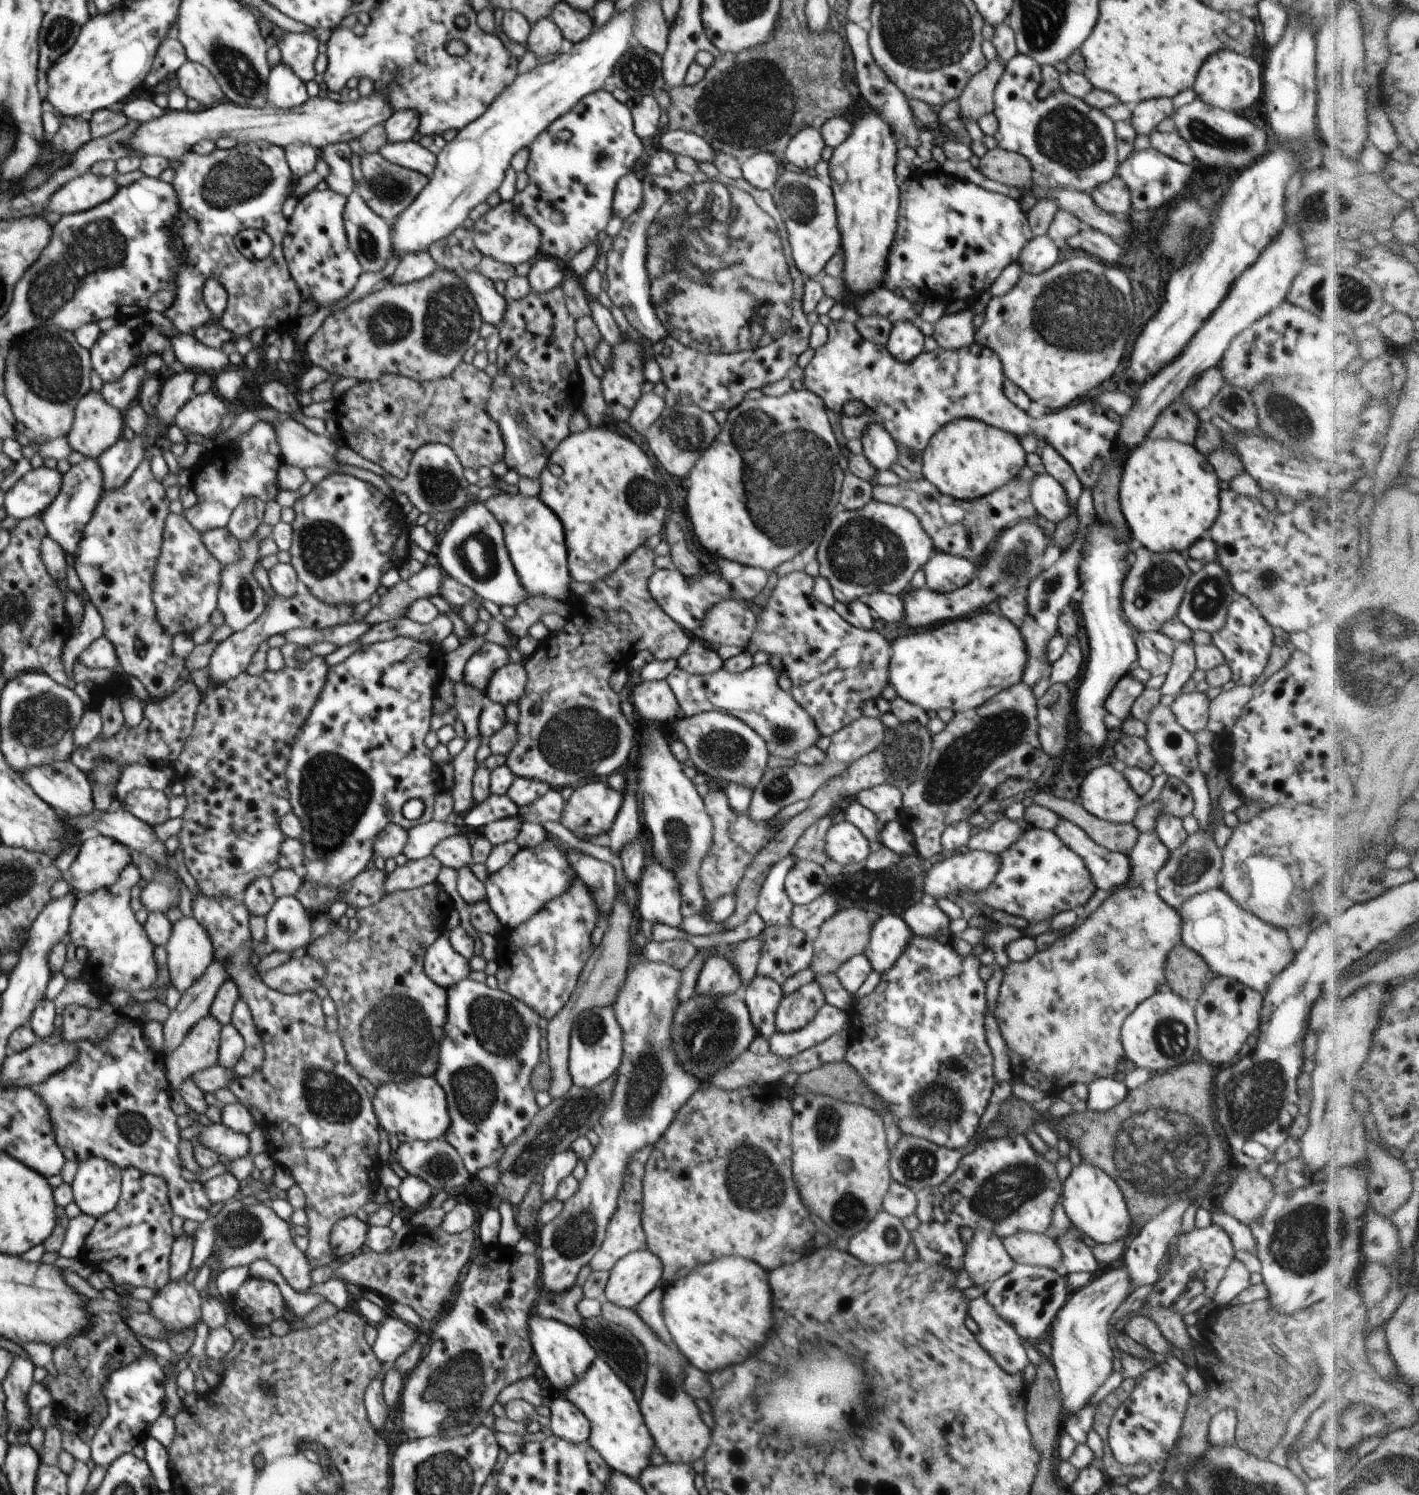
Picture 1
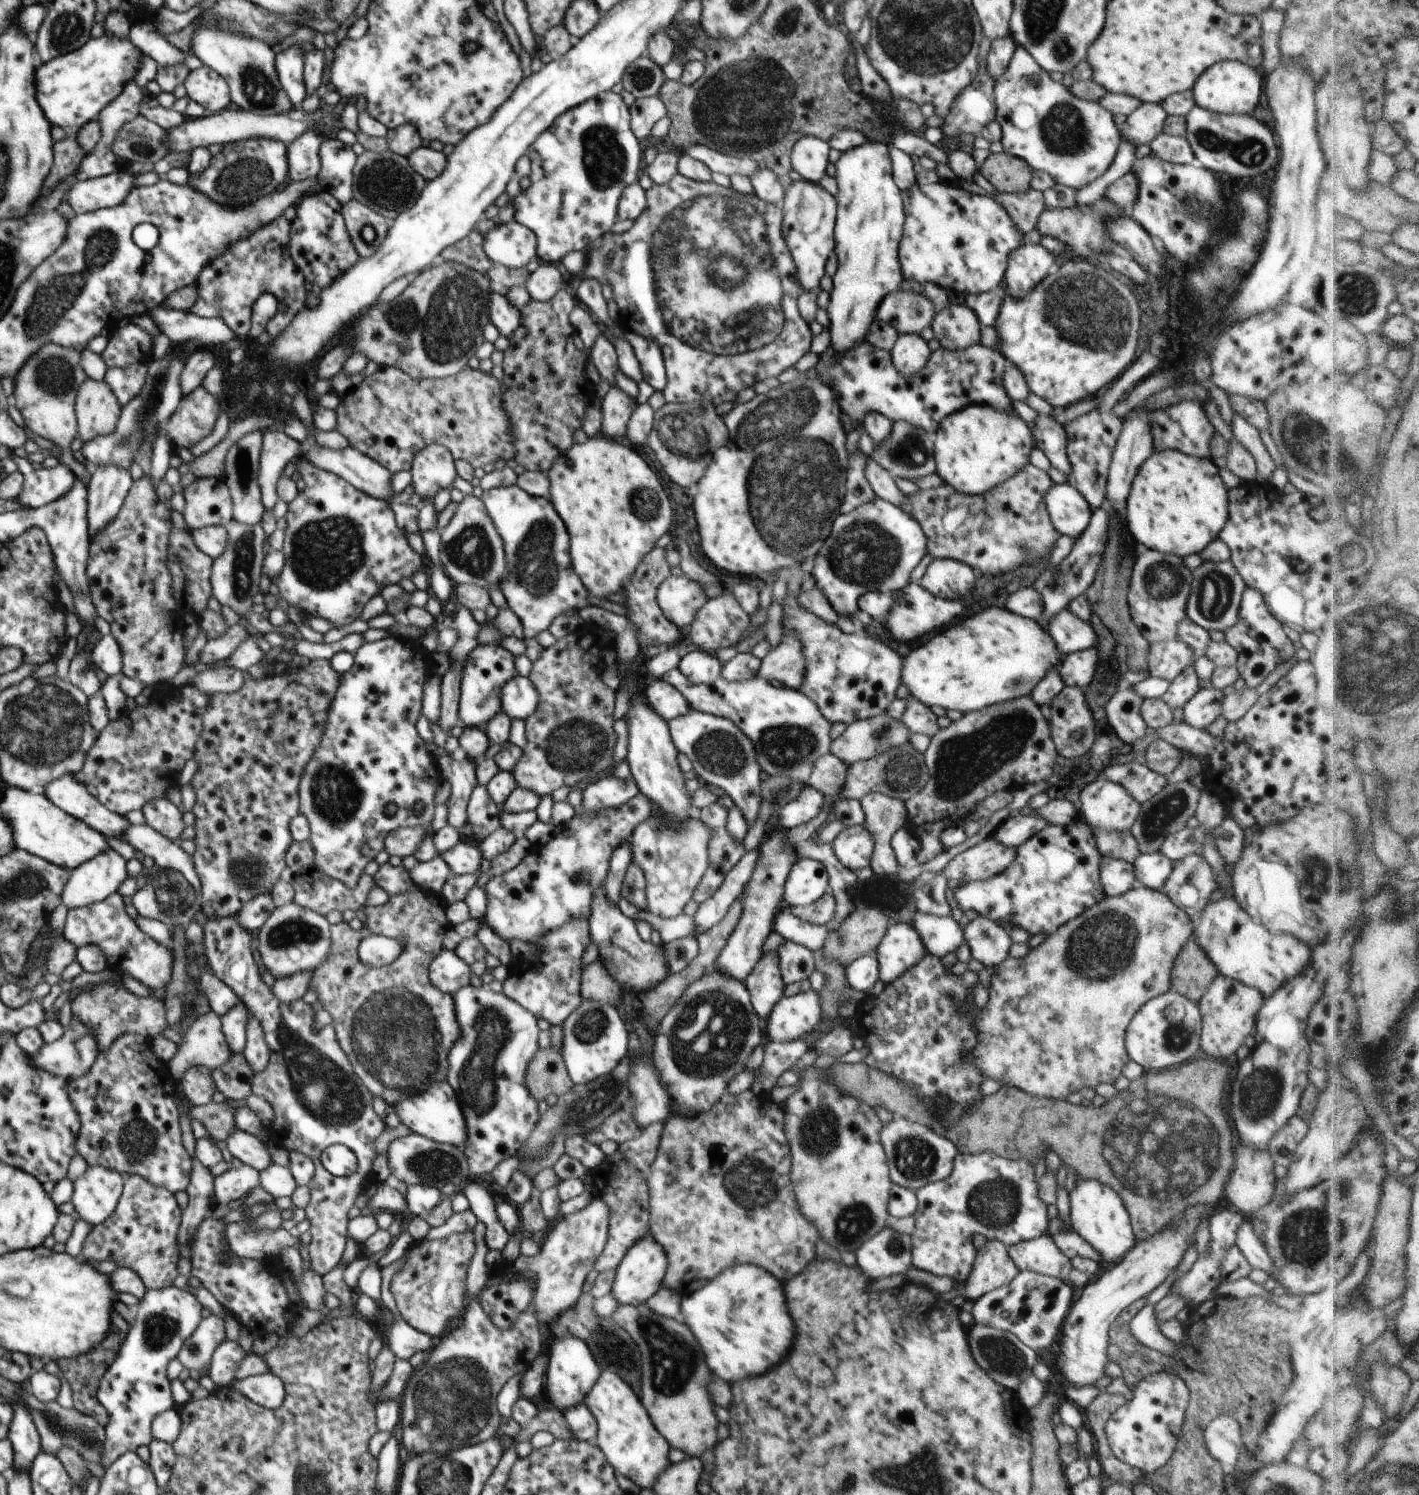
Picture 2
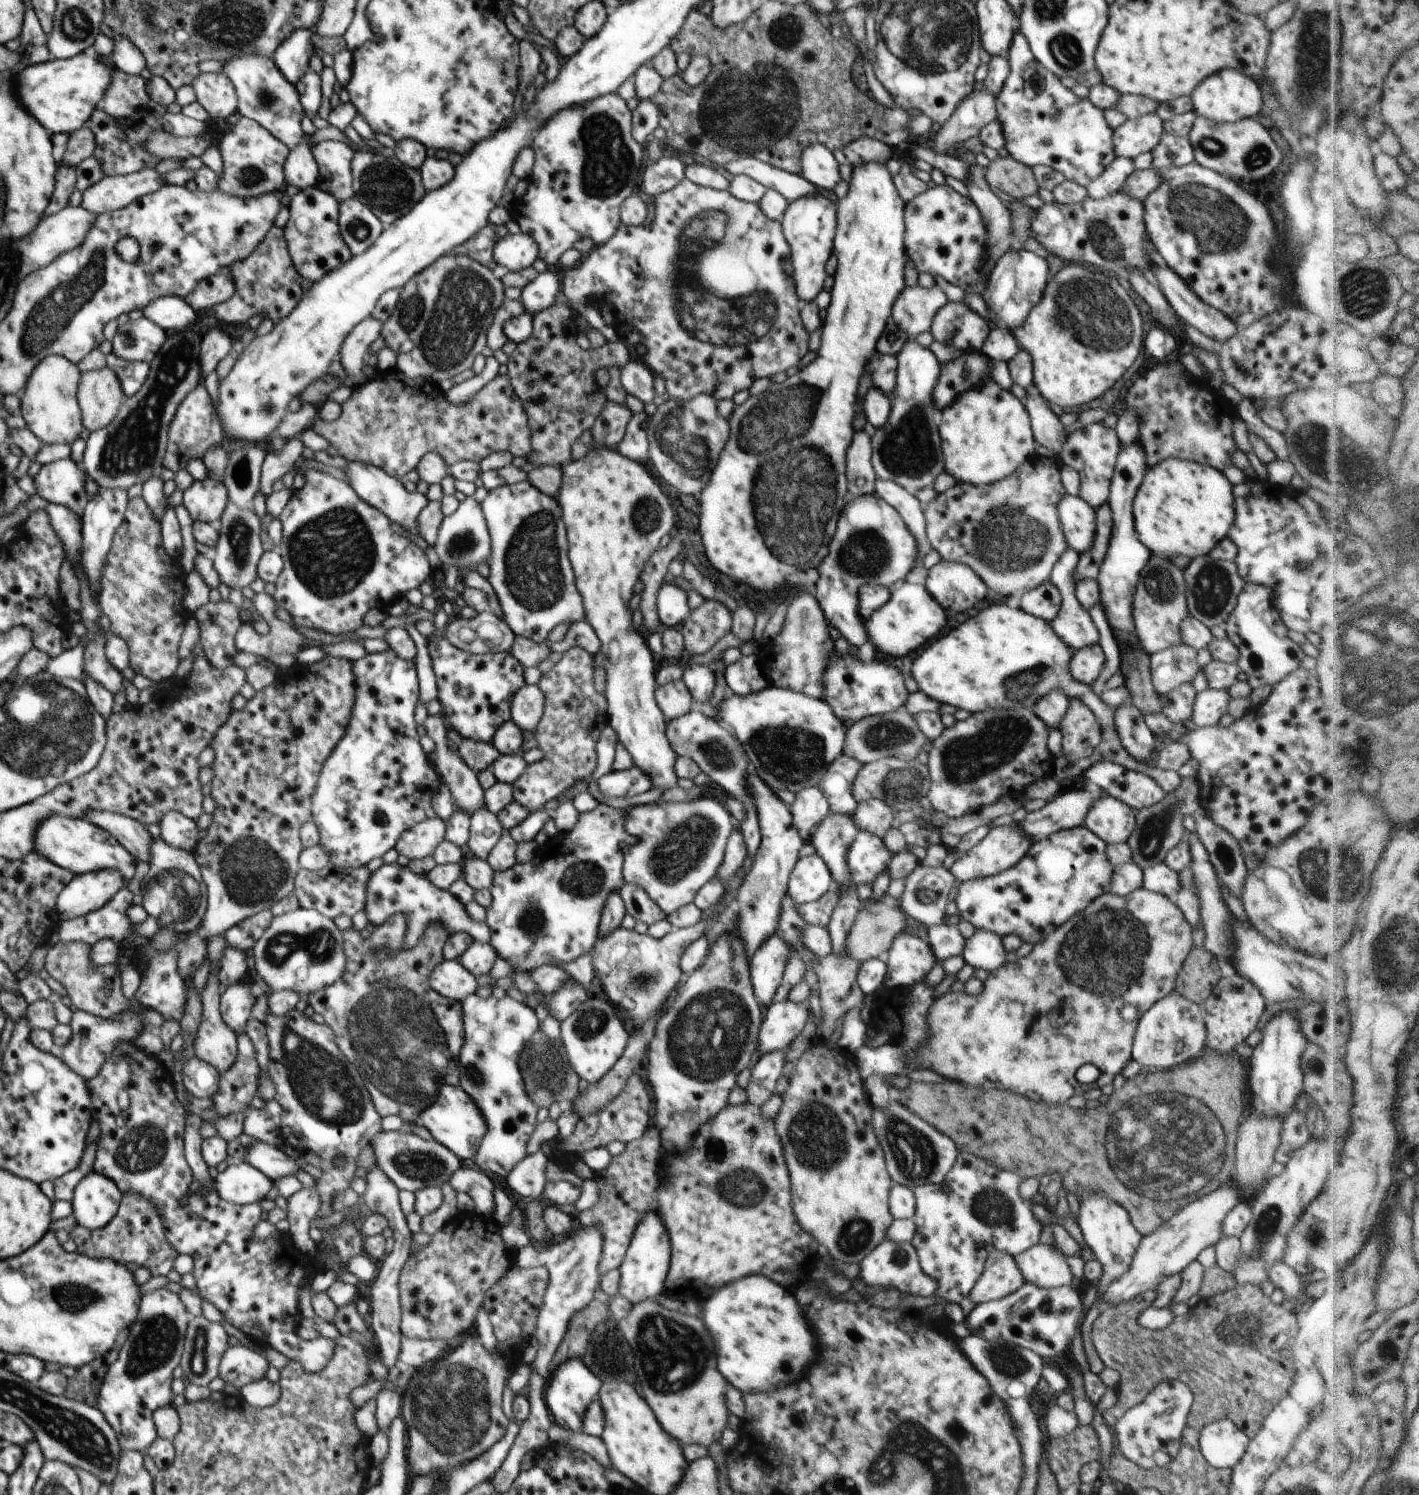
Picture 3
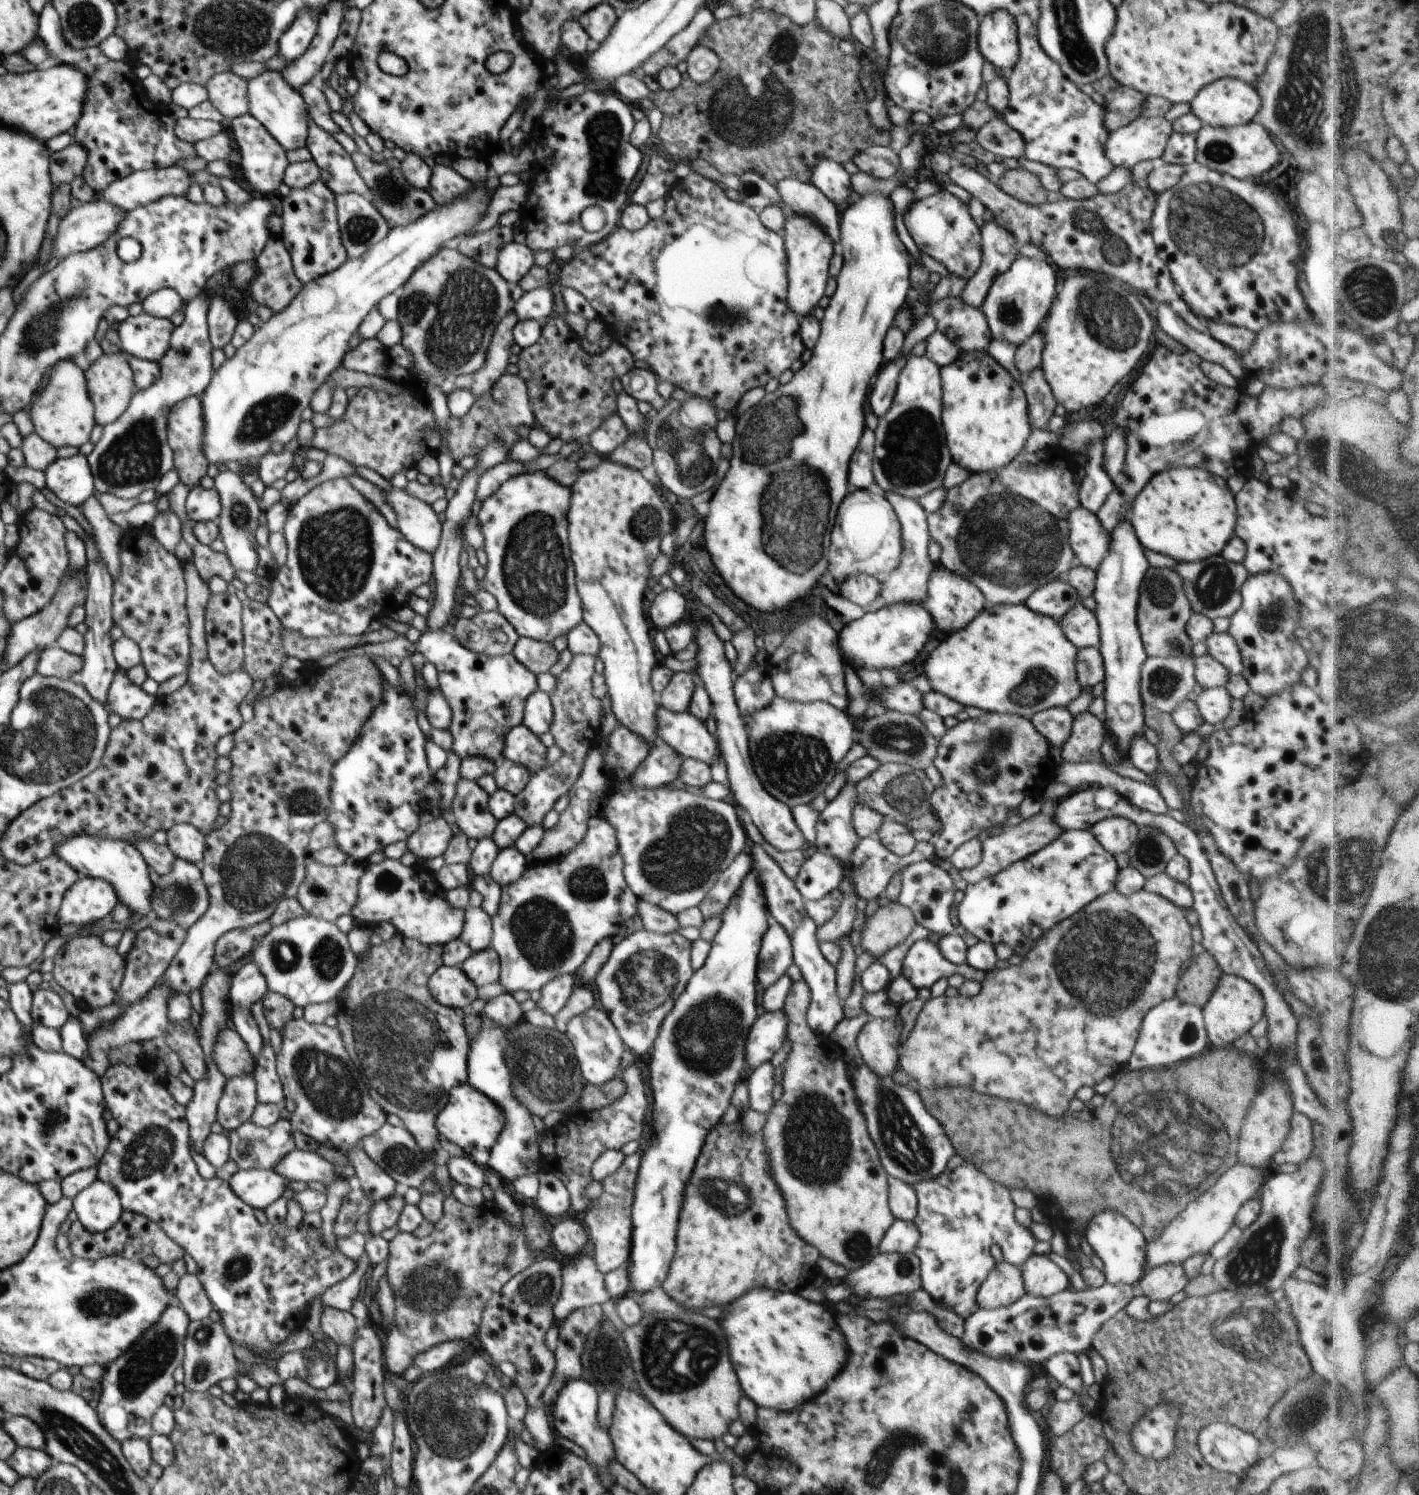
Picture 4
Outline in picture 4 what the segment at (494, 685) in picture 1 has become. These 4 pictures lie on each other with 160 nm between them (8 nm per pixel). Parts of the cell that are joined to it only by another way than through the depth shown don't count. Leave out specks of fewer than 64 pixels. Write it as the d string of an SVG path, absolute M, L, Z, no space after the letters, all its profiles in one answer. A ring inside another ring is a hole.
M539 688L528 698L524 711L523 723L535 734L549 731L553 721L553 706L548 693Z

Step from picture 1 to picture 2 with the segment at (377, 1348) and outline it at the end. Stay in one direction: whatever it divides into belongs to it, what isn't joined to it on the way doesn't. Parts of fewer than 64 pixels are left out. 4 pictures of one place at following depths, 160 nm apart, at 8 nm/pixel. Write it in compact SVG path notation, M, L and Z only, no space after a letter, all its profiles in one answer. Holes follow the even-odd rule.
M395 1318L389 1326L387 1343L396 1359L409 1360L416 1352L428 1353L432 1350L432 1337L412 1328L404 1319Z

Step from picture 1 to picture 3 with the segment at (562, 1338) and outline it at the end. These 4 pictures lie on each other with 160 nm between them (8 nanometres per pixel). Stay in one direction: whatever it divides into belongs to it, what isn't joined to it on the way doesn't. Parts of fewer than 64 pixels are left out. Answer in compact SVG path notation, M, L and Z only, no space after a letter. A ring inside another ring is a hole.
M570 1359L557 1367L550 1384L546 1386L546 1404L552 1420L563 1429L580 1433L583 1430L583 1420L587 1412L588 1405L596 1398L601 1389L600 1380L584 1366L581 1359Z

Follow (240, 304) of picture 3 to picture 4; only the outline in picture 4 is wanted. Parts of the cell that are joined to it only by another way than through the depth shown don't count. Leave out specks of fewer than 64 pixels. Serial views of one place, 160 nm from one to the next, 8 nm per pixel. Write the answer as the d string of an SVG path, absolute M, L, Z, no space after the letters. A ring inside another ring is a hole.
M270 236L256 258L257 273L252 280L251 295L274 313L284 310L300 292L303 283L295 275L291 256L280 236Z

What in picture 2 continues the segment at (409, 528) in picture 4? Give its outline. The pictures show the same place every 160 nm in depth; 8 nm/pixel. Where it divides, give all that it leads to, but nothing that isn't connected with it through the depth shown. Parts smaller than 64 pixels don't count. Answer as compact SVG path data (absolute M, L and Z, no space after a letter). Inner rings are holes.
M316 445L307 454L300 453L296 460L288 462L281 477L291 478L292 472L296 470L297 460L302 457L308 459L313 465L319 466L328 472L336 474L336 476L339 476L340 478L343 478L348 484L354 486L356 490L365 492L372 498L377 498L378 500L382 499L388 504L390 504L392 498L397 499L397 495L394 493L391 483L393 474L379 462L372 460L370 457L362 454L358 449L355 449L352 446L348 446L342 450L333 451Z

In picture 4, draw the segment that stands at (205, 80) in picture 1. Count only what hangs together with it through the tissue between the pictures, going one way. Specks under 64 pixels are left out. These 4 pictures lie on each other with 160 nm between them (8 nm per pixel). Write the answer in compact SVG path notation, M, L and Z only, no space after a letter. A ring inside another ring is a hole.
M226 71L216 73L205 86L209 100L225 117L234 118L249 114L247 79Z

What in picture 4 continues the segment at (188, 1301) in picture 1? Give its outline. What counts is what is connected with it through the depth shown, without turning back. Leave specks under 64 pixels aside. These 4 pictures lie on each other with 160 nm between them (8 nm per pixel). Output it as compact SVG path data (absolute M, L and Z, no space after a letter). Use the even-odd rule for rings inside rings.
M178 1303L171 1304L160 1317L124 1354L106 1366L106 1374L101 1380L101 1393L97 1413L102 1426L117 1440L126 1441L131 1438L149 1439L153 1434L152 1417L158 1408L164 1405L164 1398L174 1392L176 1382L172 1377L174 1370L183 1363L185 1355L185 1336L189 1325L186 1312Z

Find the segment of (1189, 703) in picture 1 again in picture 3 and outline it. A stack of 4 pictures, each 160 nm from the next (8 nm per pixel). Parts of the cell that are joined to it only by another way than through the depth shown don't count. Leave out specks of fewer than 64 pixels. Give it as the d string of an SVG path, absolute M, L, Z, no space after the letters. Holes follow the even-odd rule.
M1207 689L1197 693L1191 716L1198 727L1217 727L1218 721L1229 712L1231 696L1227 689Z

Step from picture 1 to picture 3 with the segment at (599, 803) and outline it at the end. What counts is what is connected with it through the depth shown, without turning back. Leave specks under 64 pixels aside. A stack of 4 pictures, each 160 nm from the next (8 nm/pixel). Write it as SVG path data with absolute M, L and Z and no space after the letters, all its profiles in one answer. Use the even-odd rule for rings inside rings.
M636 765L629 768L614 769L597 779L597 783L602 794L624 796L624 798L632 798L636 794L648 792L653 788L652 779L647 777L645 772Z

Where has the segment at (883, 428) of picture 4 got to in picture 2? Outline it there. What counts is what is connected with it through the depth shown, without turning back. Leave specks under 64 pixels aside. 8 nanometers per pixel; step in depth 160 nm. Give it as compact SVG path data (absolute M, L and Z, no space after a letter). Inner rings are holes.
M902 333L890 351L894 368L907 379L912 379L926 366L931 355L929 344L920 335ZM896 421L893 423L888 438L875 445L870 457L890 472L892 478L907 478L911 481L918 481L919 478L927 477L936 470L935 438L936 434L928 434L923 428L911 422Z

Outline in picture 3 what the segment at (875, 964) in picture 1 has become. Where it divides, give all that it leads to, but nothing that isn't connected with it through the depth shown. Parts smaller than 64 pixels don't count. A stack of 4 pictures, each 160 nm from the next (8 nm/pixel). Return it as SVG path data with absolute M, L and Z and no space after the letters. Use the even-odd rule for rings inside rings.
M902 932L883 957L887 973L883 987L907 988L924 982L928 972L938 962L931 946L918 936Z

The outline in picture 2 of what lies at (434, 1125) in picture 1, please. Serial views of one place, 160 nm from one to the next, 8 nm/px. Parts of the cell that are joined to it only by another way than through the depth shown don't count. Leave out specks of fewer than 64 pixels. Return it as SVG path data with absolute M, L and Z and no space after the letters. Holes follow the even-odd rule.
M445 1080L427 1087L422 1094L398 1101L390 1110L396 1111L401 1122L410 1127L413 1133L428 1137L439 1143L454 1145L455 1147L464 1149L465 1142L467 1141L467 1124L464 1113L460 1106L459 1098L456 1096L456 1091Z

